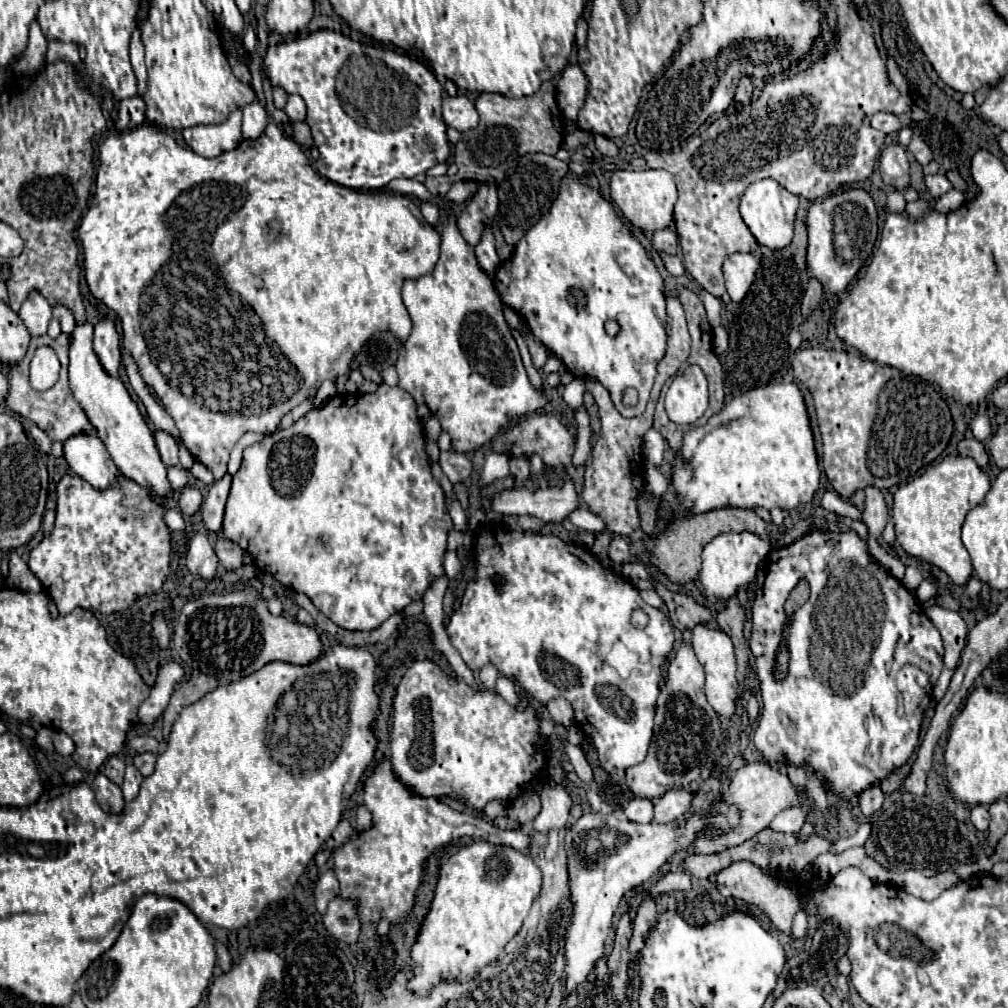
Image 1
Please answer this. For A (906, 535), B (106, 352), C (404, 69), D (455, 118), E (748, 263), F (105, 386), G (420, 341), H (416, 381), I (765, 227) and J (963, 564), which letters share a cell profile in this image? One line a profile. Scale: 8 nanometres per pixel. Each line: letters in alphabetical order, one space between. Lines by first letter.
A J
B
C
D
E
F
G H
I

